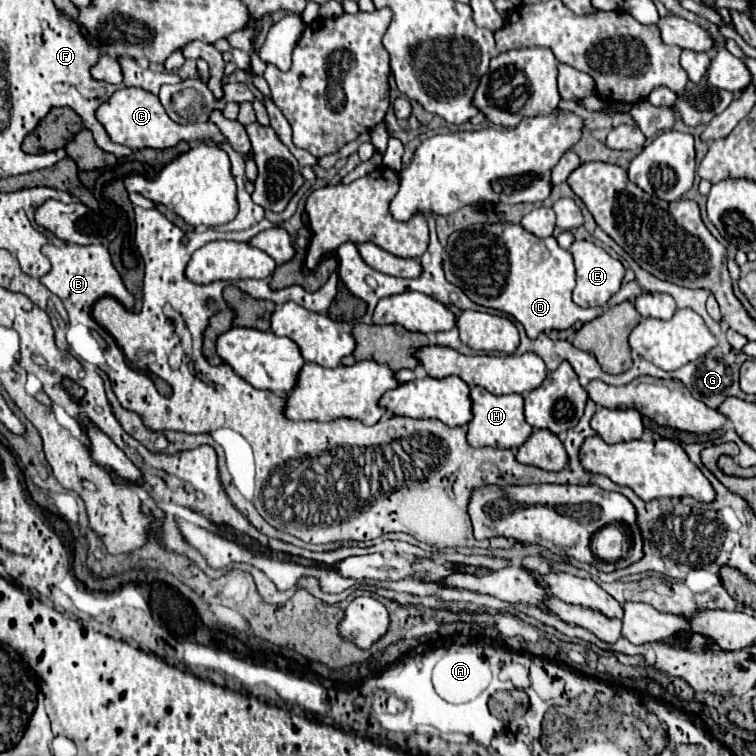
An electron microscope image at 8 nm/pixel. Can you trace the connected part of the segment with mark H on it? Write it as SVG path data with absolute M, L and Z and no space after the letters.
M482 387L470 389L472 399L472 419L468 423L466 441L470 447L498 447L498 449L518 449L532 427L524 419L524 401L520 395L492 395Z

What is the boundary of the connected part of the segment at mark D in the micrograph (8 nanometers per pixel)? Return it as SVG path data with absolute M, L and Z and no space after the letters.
M476 223L462 231L454 231L448 237L448 245L444 249L444 273L446 273L446 279L452 285L460 287L474 303L490 309L498 309L502 313L512 315L516 321L520 321L530 339L536 339L542 331L568 329L576 321L592 321L600 313L600 309L582 309L572 300L576 273L570 251L562 249L554 237L540 239L530 231L526 231L522 225Z

